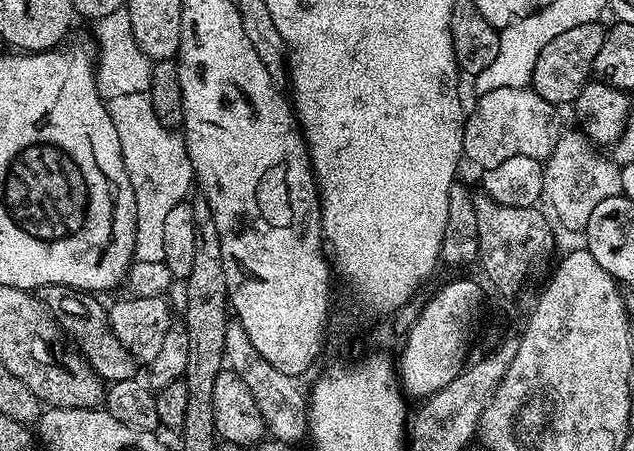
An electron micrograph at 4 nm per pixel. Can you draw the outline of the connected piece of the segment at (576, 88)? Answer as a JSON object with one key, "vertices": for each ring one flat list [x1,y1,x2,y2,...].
{"vertices":[[587,22,585,25,577,25,572,29,567,29,566,33,552,38,543,47,543,51,539,53,539,59,535,63,530,83,532,90,556,107,563,107,567,103,574,104,579,93,590,82,594,72,595,57,603,47,606,30,604,26,601,26,600,22]]}

